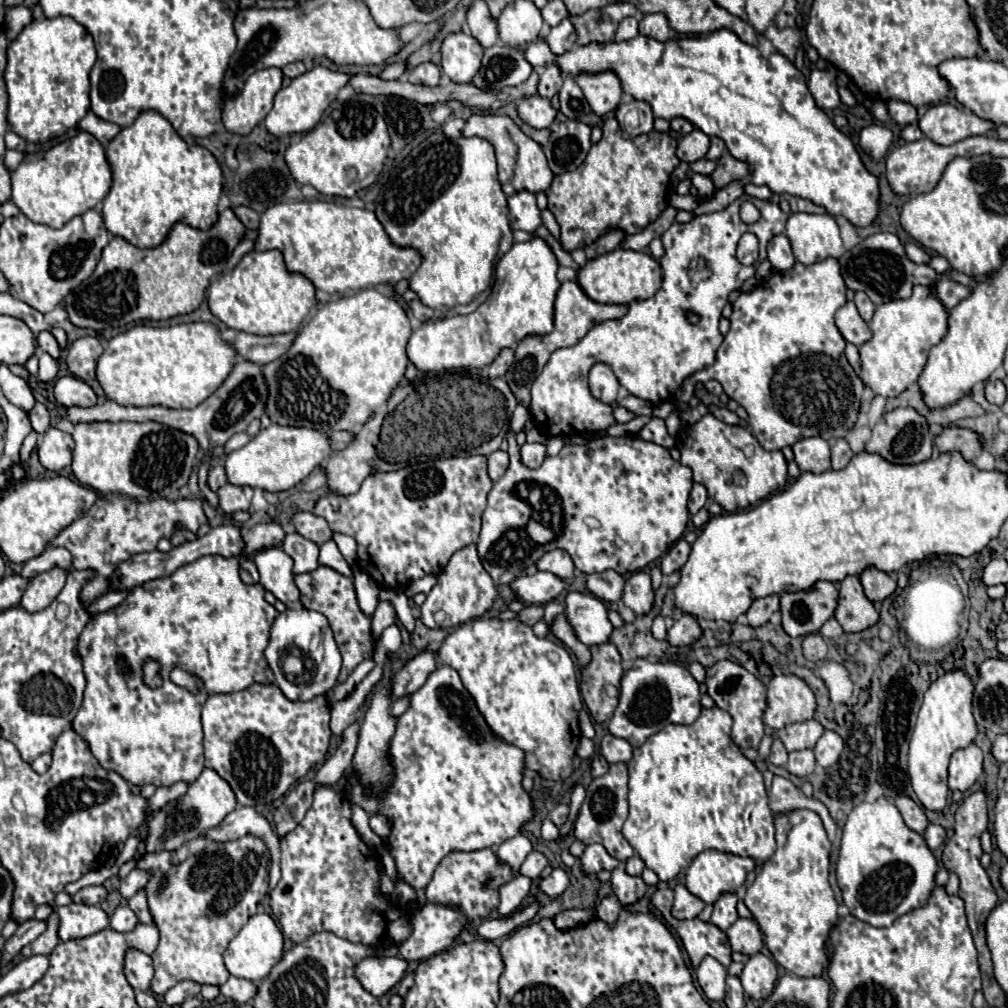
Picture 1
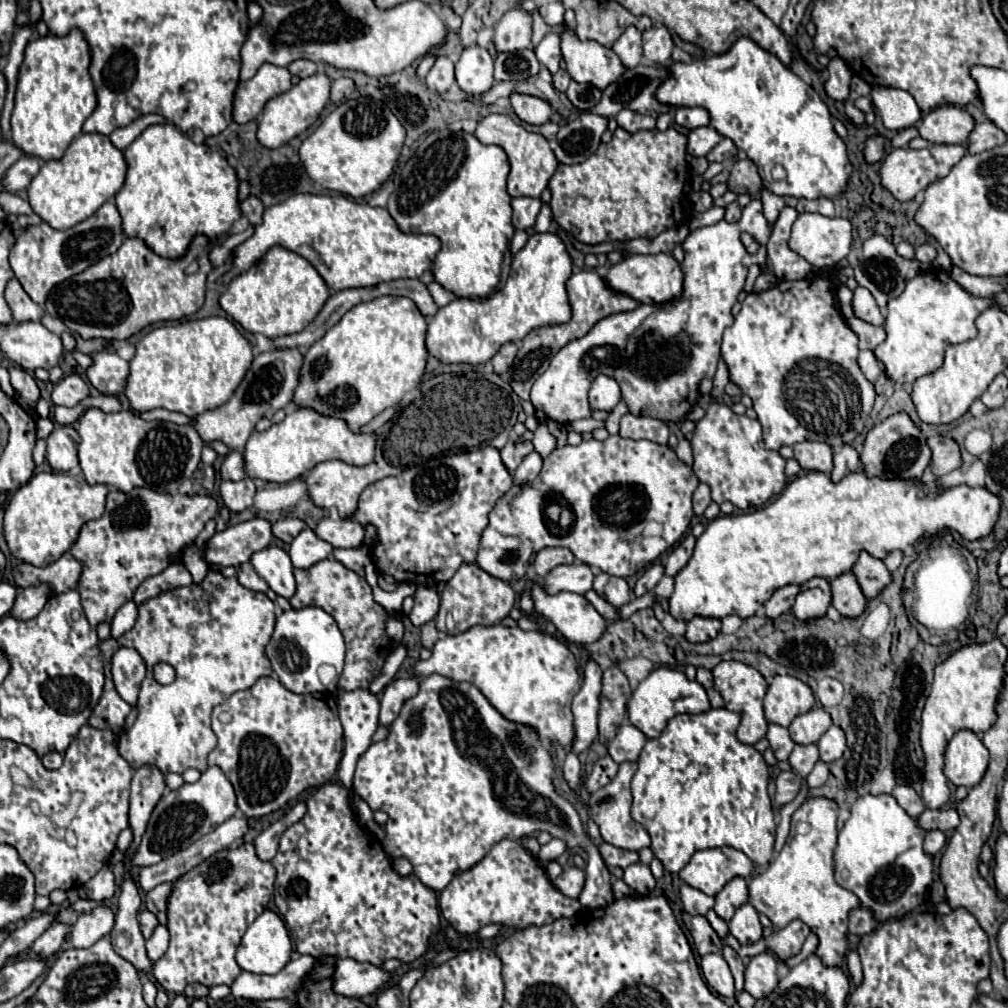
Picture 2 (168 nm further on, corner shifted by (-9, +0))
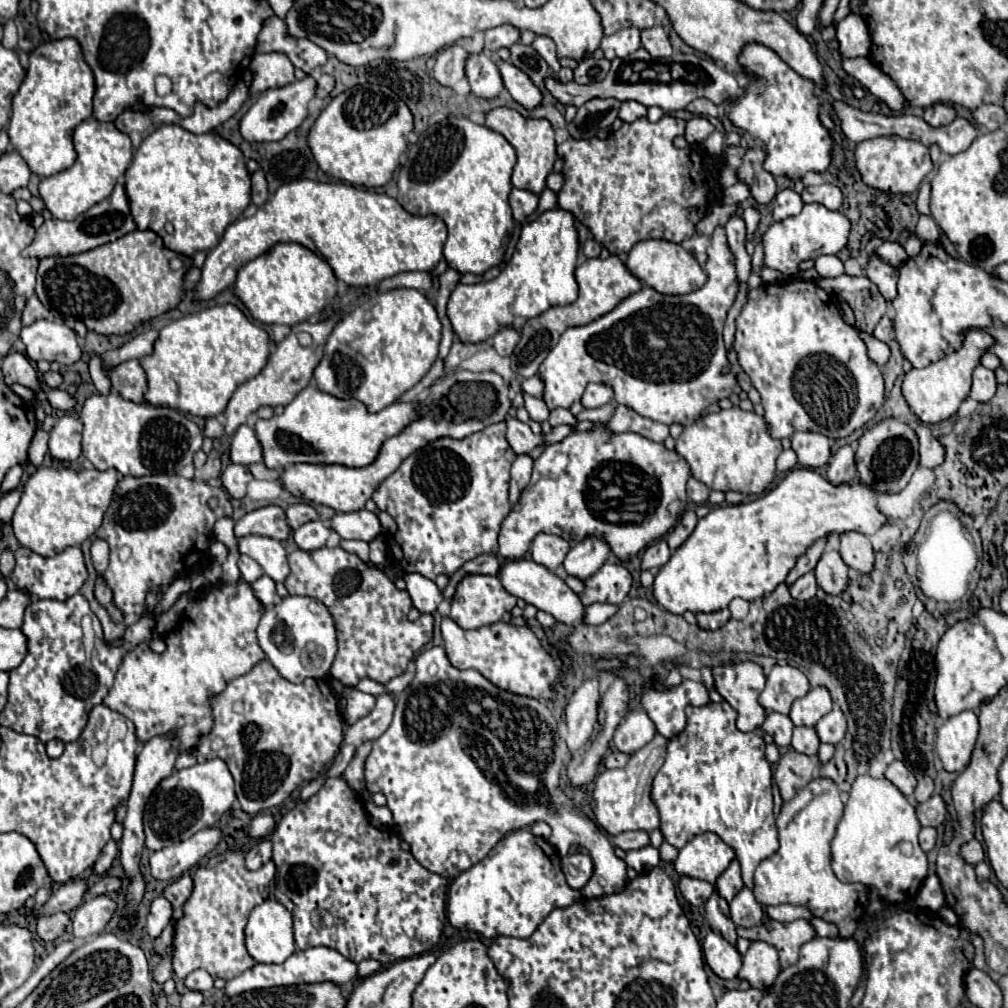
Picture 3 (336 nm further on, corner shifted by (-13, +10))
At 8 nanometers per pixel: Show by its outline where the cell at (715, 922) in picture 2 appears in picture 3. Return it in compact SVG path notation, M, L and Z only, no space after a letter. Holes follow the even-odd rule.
M717 891L705 903L705 919L713 931L719 931L731 945L735 945L737 933L735 933L735 925L733 925L731 917L729 917L729 905Z

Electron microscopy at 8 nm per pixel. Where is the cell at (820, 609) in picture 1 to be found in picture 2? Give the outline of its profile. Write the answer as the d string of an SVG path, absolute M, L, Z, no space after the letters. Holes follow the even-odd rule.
M815 577L801 585L801 591L797 593L791 611L799 621L819 619L827 615L827 609L831 607L831 599L833 595L831 595L829 581Z

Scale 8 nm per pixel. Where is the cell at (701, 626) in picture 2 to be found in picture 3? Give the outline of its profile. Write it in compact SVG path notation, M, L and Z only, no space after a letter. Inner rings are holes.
M721 609L721 611L715 611L715 613L697 613L697 621L699 621L699 627L703 629L709 629L709 631L715 631L719 629L721 625L725 625L729 621L729 611L727 609Z

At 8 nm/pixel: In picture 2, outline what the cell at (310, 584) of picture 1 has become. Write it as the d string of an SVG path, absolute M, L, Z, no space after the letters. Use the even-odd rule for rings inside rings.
M323 559L309 569L295 569L295 579L297 579L297 593L291 597L291 605L295 609L321 607L337 621L345 637L347 657L345 657L345 669L339 677L339 687L343 691L369 687L369 683L379 675L389 655L389 639L385 635L387 611L379 603L375 603L369 583L363 577L359 577L355 571L337 563L335 559Z

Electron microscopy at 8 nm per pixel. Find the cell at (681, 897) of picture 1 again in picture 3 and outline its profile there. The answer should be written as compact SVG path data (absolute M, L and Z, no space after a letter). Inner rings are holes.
M681 877L679 881L679 889L683 893L683 897L695 905L695 907L701 907L705 905L705 901L711 897L713 893L713 885L707 883L707 881L701 881L701 879L693 879L693 877Z

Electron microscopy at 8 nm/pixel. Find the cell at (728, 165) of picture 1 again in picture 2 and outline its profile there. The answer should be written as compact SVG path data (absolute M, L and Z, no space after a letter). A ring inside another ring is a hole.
M739 159L733 169L731 169L731 177L729 177L729 191L733 193L749 193L755 195L759 189L763 189L763 181L759 177L757 165L751 159Z

